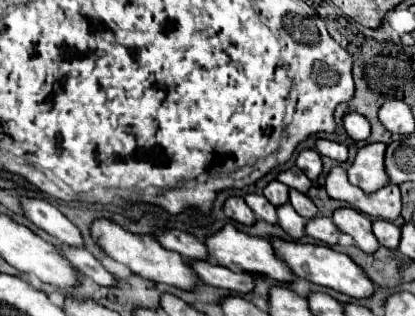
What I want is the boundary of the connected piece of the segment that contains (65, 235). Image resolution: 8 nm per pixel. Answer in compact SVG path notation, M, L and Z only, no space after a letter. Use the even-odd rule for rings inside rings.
M20 198L24 214L42 230L46 230L50 236L58 238L66 246L84 246L80 230L52 204L44 200L30 200L30 198Z

